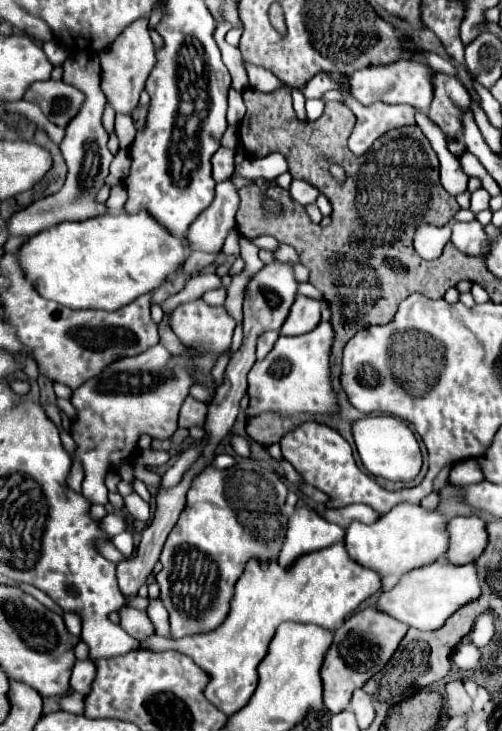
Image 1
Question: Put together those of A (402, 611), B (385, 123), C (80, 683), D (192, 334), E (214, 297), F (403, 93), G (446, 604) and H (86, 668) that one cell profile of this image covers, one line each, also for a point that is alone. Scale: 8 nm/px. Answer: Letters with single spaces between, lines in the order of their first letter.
A G
B
C H
D
E
F

